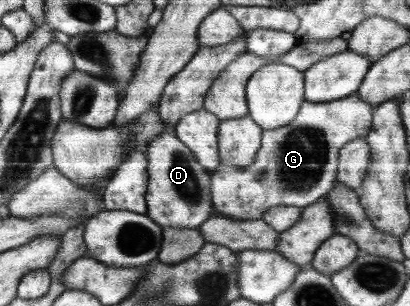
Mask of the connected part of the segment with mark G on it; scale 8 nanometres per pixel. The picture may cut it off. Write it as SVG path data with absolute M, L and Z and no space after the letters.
M358 94L336 101L306 102L287 126L264 130L264 149L256 165L226 167L222 163L211 173L214 213L238 220L260 220L272 208L307 208L331 192L338 183L340 151L352 141L367 138L374 127L375 106Z

